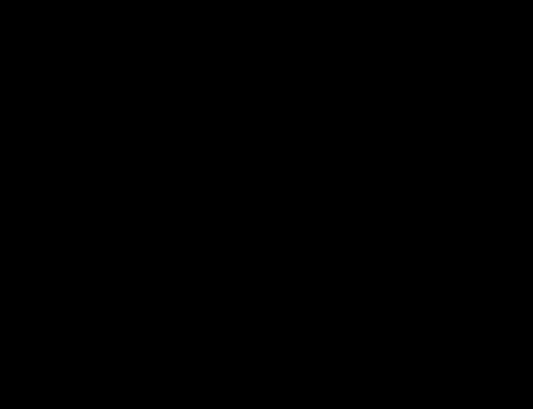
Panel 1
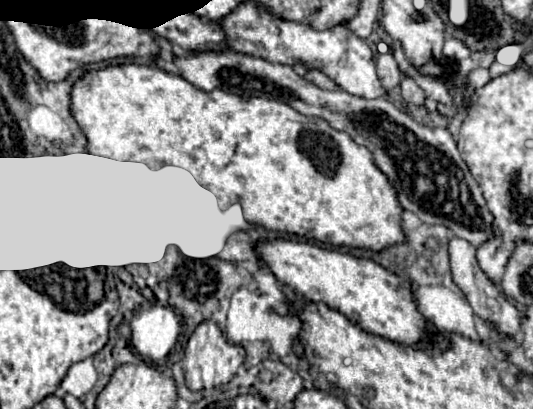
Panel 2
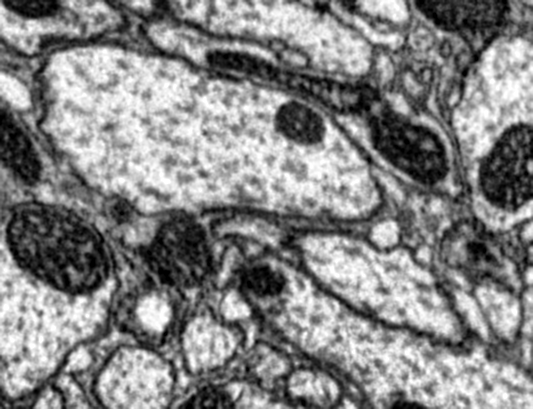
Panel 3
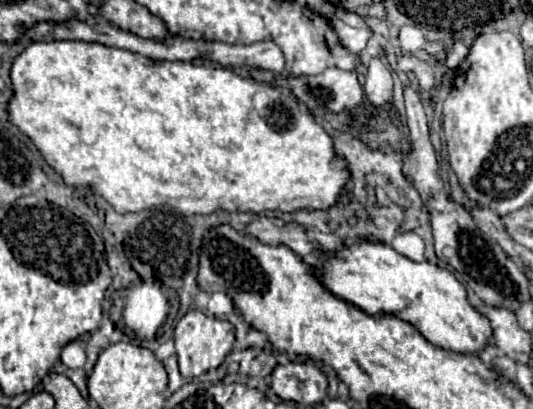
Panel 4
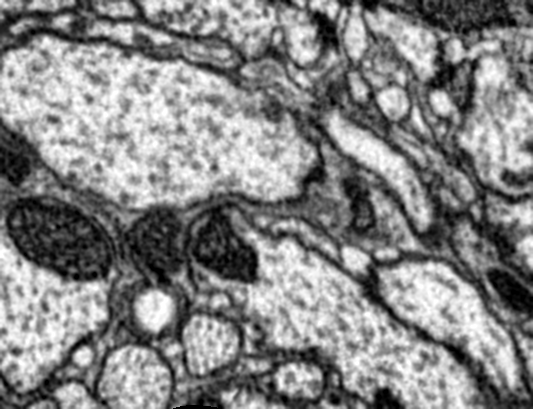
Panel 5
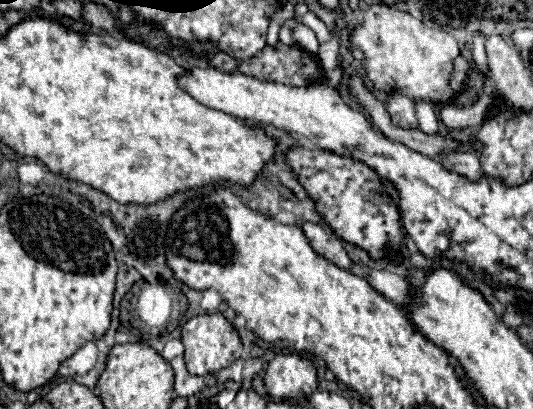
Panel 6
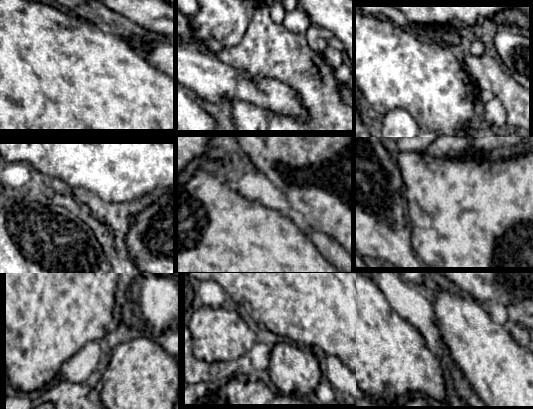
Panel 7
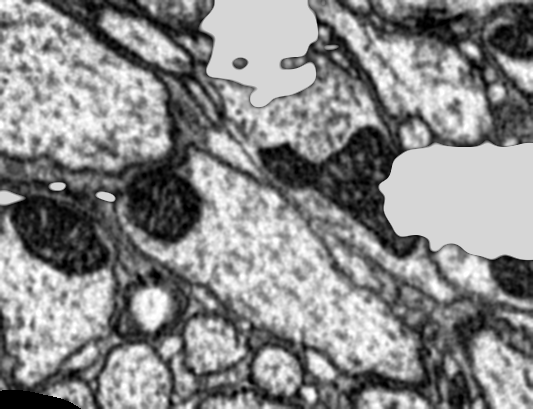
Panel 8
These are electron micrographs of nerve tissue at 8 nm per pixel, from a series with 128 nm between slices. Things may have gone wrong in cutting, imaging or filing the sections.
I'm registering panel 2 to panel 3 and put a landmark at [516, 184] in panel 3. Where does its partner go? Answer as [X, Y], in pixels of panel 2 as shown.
[521, 208]

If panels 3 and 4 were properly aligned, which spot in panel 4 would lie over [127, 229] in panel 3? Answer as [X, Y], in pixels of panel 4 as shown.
[120, 228]

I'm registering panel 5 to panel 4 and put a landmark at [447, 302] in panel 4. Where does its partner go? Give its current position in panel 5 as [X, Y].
[454, 304]

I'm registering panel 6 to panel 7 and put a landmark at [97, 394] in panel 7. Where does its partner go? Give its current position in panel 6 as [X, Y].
[94, 395]

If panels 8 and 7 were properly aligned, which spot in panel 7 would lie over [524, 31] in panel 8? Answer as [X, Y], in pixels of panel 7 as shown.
[524, 43]

